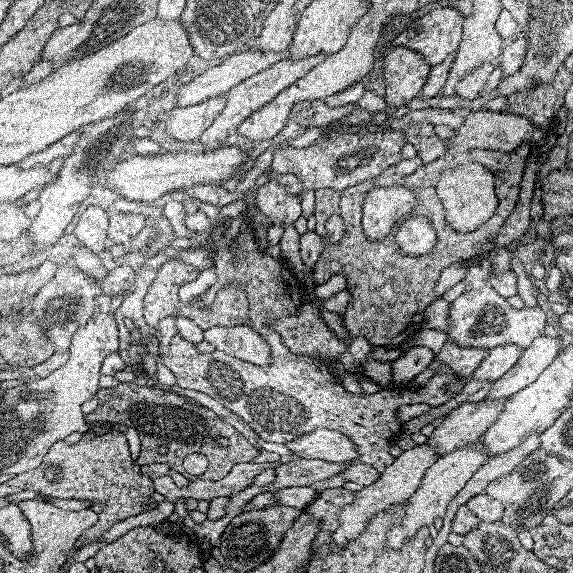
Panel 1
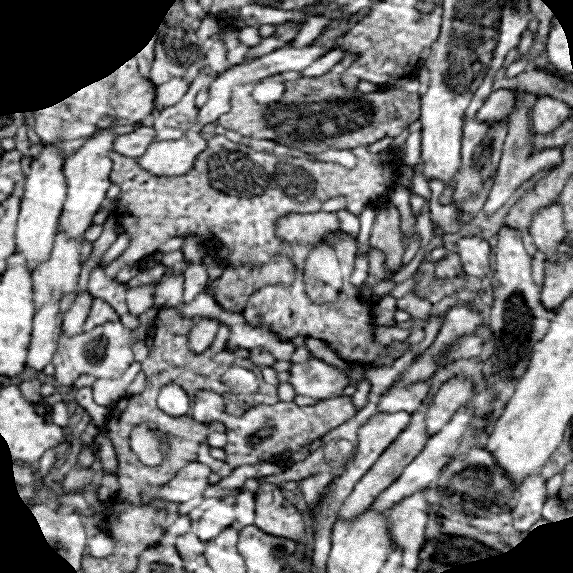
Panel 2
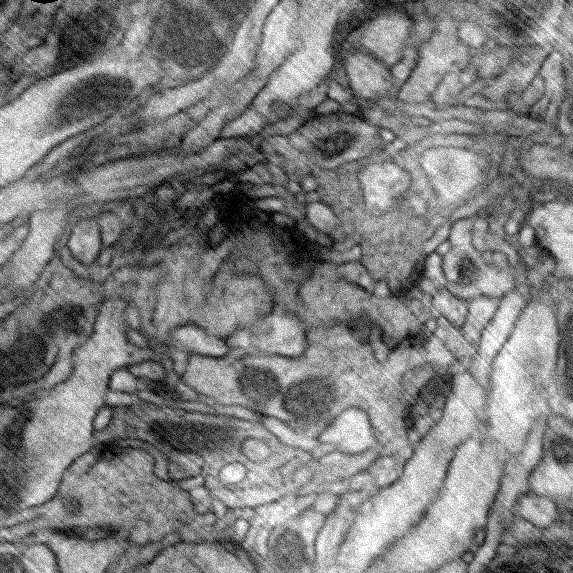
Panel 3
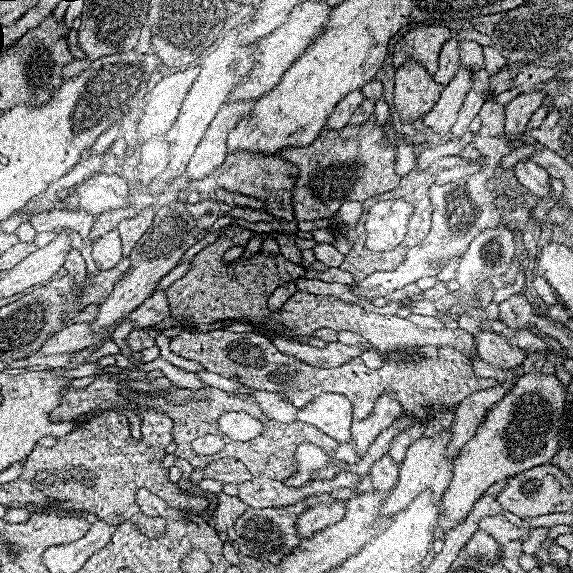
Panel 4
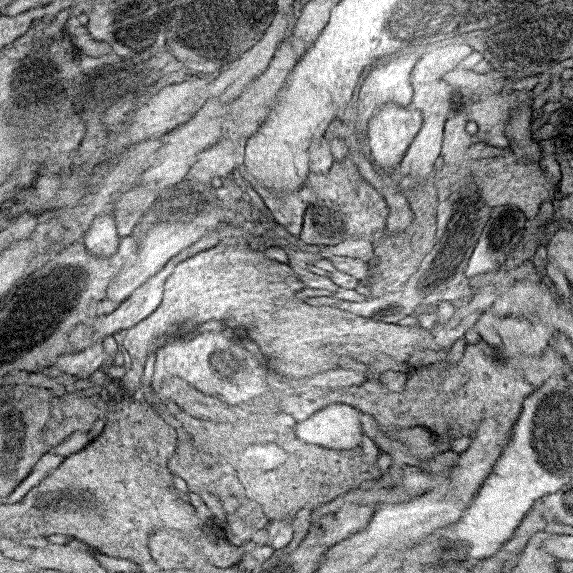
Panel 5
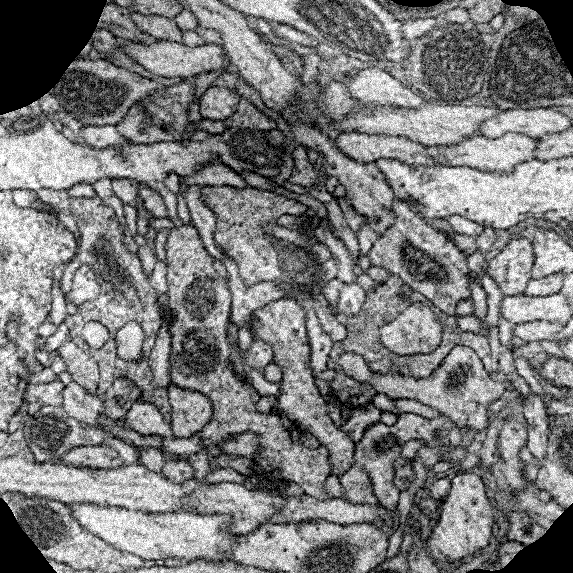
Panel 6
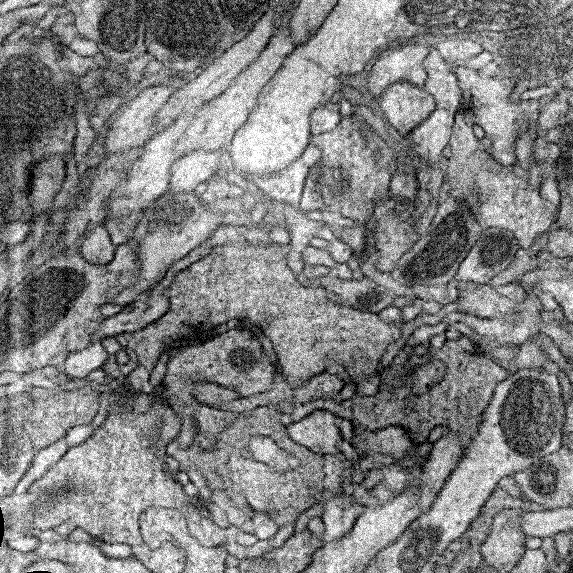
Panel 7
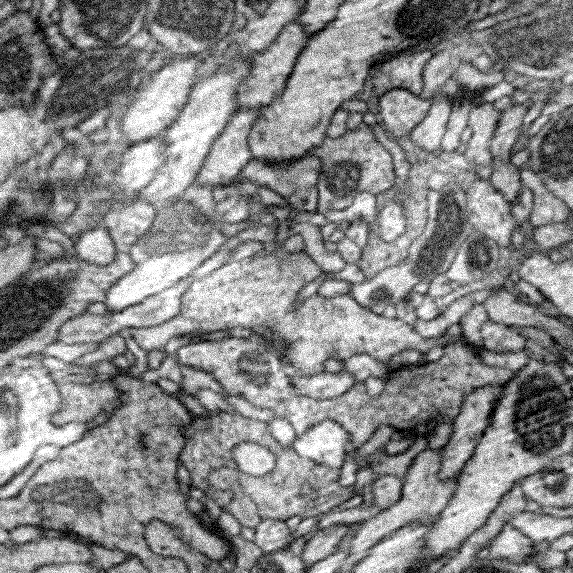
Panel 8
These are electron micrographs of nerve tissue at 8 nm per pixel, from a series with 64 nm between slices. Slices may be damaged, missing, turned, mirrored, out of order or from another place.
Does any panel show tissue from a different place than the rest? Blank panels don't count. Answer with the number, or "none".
none

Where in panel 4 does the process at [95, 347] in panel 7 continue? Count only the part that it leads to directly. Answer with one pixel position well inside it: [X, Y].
[49, 361]

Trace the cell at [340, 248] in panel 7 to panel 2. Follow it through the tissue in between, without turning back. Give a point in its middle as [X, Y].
[260, 359]

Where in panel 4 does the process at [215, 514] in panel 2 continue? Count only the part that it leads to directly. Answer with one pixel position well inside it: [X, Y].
[474, 100]

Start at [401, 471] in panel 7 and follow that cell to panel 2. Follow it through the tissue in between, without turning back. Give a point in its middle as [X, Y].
[133, 144]

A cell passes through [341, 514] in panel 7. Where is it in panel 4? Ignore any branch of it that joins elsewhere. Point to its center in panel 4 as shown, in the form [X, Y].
[318, 518]

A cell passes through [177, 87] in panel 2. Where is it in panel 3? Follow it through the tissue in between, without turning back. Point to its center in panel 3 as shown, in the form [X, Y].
[327, 502]

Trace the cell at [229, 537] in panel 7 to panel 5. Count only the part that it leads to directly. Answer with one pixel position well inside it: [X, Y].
[263, 553]

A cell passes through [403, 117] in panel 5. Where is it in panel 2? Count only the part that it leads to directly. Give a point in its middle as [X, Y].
[275, 515]

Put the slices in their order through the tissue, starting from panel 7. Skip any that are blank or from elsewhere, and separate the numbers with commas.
7, 5, 8, 4, 6, 3, 1, 2

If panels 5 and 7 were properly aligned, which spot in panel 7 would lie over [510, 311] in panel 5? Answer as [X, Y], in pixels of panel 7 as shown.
[493, 316]

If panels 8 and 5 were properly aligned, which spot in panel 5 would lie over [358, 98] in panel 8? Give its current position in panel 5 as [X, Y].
[347, 117]

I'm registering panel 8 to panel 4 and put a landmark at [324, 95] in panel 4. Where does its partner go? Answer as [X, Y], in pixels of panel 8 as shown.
[322, 108]

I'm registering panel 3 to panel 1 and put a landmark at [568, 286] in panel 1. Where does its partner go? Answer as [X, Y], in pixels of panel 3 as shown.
[540, 237]

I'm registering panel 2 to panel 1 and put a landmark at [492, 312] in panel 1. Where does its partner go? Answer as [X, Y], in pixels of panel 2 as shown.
[100, 362]

